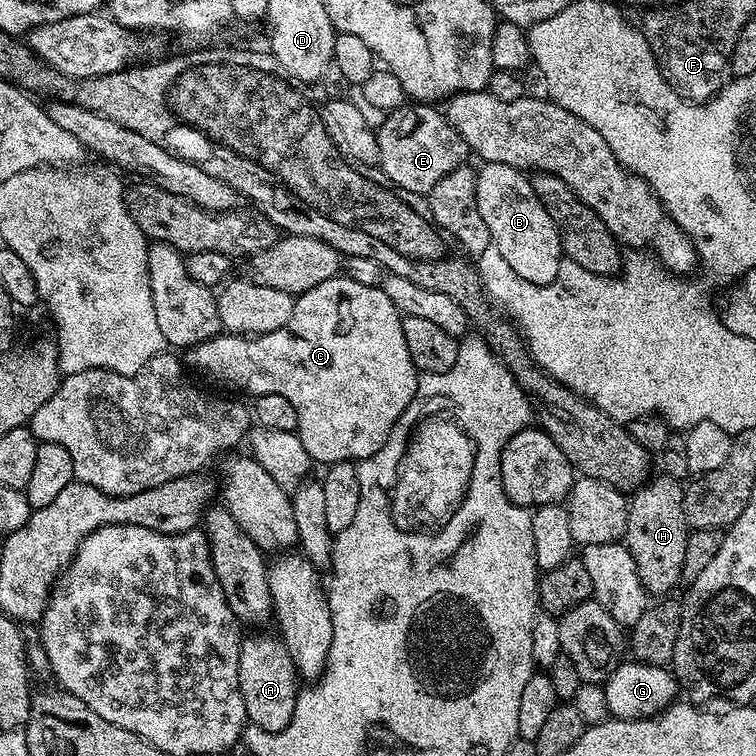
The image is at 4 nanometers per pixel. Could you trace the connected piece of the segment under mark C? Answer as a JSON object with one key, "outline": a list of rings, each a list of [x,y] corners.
{"outline":[[[347,274],[318,282],[318,286],[295,297],[286,326],[261,336],[237,339],[236,356],[232,356],[232,343],[233,337],[228,334],[203,340],[187,349],[187,363],[232,388],[252,392],[253,397],[282,394],[298,410],[296,432],[302,446],[306,446],[306,454],[320,466],[343,460],[359,462],[372,456],[416,396],[418,369],[410,358],[410,350],[406,350],[402,313],[390,302],[383,287],[362,286],[362,282],[354,282]]]}

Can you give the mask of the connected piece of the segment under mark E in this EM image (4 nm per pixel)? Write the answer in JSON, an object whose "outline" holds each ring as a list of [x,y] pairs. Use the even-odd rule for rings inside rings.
{"outline":[[[406,102],[395,112],[388,114],[380,127],[376,128],[378,138],[378,165],[385,181],[402,190],[427,194],[446,174],[461,167],[470,156],[468,144],[454,130],[447,115],[439,107],[428,102]]]}

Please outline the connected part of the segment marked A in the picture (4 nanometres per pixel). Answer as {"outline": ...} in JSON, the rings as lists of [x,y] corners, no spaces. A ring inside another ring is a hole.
{"outline":[[[248,636],[240,641],[238,686],[246,706],[248,724],[267,732],[284,732],[294,716],[298,673],[283,639],[272,636]]]}

